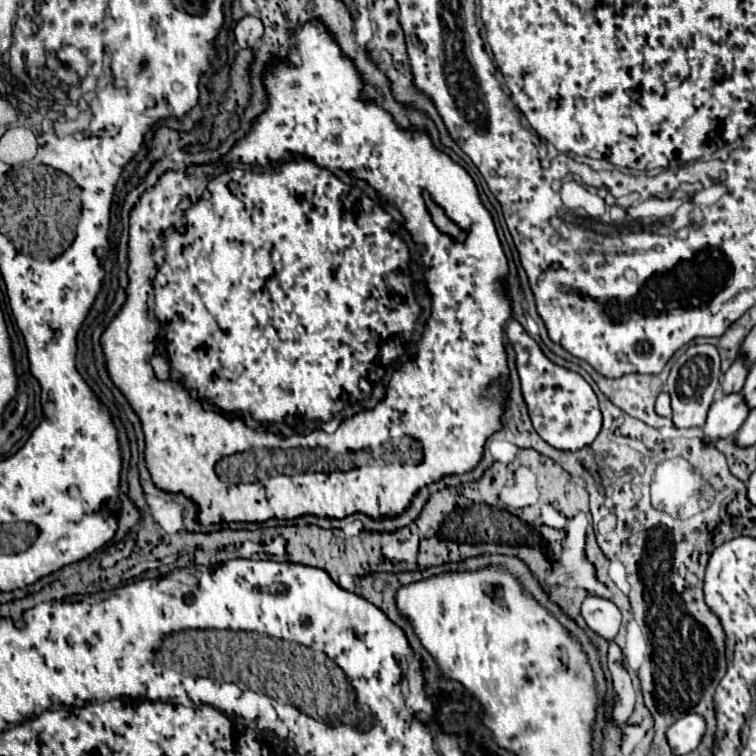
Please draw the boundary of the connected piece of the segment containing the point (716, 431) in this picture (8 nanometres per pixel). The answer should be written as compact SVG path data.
M740 392L722 396L708 410L708 420L704 426L704 440L716 442L718 438L734 436L744 424L748 412L750 408L748 404L744 404L744 396Z

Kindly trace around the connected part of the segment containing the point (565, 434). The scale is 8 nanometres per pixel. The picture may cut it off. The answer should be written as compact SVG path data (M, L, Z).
M516 320L508 322L506 336L516 352L516 368L522 384L522 396L540 438L558 450L580 450L592 444L602 426L602 414L592 386L580 374L550 362L542 354L540 346Z

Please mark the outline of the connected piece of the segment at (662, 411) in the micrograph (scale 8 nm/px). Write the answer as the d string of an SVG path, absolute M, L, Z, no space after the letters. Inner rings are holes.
M664 390L664 392L660 392L660 396L658 396L658 400L656 400L656 412L658 412L660 416L672 416L670 396L668 396L668 392L666 392L666 390Z

